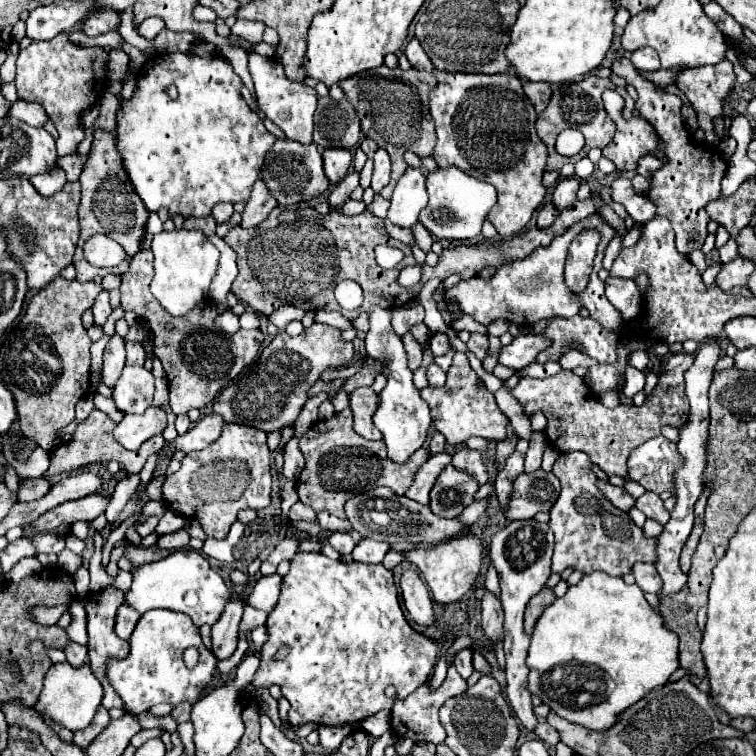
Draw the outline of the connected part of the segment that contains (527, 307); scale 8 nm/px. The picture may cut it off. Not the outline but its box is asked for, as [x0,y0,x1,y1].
[445,215,623,329]

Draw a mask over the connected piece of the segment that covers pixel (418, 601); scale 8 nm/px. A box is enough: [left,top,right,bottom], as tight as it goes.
[401,569,433,625]

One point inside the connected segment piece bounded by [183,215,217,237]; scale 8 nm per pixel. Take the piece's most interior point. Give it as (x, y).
(207, 225)

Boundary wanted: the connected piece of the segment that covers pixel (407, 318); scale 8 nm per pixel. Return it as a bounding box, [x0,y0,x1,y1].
[393,305,425,333]

